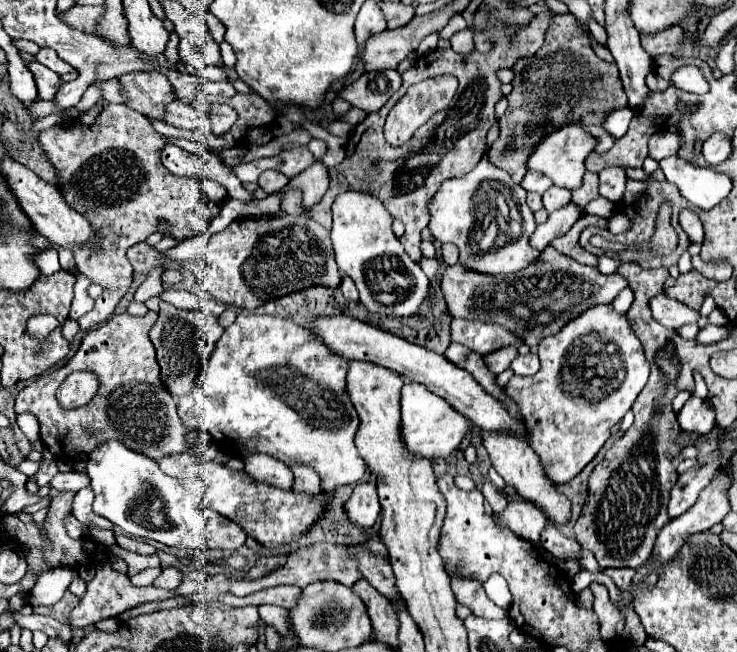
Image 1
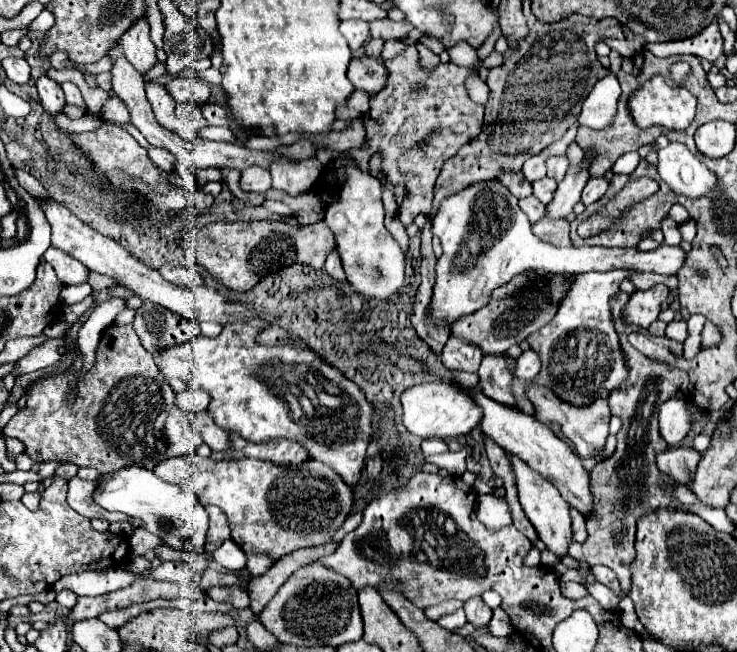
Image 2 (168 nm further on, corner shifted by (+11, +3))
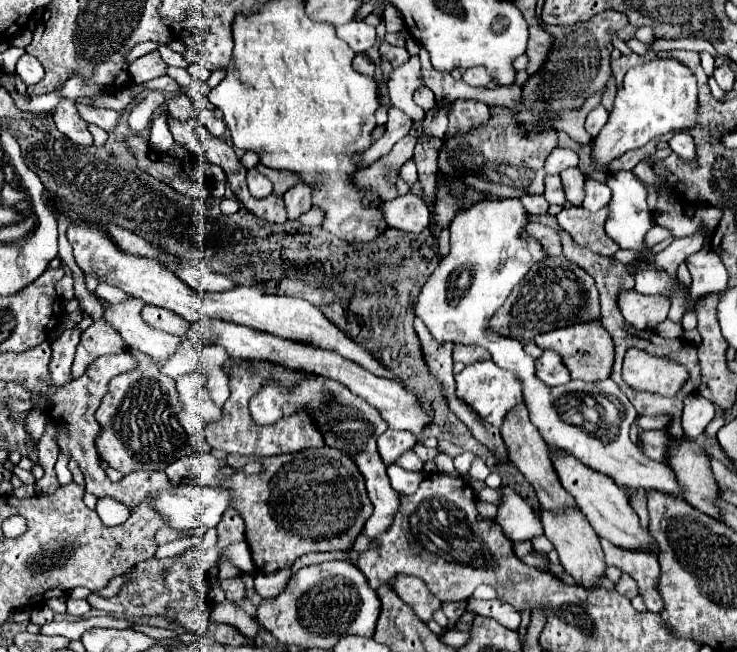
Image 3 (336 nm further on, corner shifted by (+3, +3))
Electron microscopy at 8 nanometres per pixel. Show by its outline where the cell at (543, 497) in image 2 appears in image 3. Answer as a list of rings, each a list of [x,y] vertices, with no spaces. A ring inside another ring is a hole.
[[[564,508],[560,512],[542,510],[540,520],[542,520],[542,526],[544,526],[544,536],[554,544],[564,570],[576,582],[580,582],[580,586],[594,588],[596,580],[600,576],[604,576],[606,564],[604,564],[604,554],[602,554],[602,548],[600,548],[600,540],[596,536],[594,528],[588,524],[586,516],[576,508]]]

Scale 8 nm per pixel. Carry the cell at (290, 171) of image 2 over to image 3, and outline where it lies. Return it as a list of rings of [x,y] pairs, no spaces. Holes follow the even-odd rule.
[[[298,182],[296,186],[292,186],[284,192],[284,202],[286,202],[286,208],[288,208],[288,218],[290,220],[296,220],[302,212],[310,210],[312,192],[314,192],[314,188],[304,184],[304,182]]]

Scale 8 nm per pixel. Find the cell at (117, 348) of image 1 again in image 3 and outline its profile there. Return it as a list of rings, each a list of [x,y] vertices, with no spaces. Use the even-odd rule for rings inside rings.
[[[128,348],[128,352],[136,360],[136,368],[110,380],[108,394],[94,414],[100,424],[94,446],[98,456],[122,474],[134,470],[164,470],[174,460],[194,452],[188,434],[178,424],[178,414],[182,412],[178,390],[174,380],[162,374],[150,356],[136,348]]]

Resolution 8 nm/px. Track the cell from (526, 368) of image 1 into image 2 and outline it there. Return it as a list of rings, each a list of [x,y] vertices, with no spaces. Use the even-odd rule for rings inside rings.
[[[526,350],[516,362],[516,378],[520,380],[534,380],[540,374],[540,358],[536,352]]]

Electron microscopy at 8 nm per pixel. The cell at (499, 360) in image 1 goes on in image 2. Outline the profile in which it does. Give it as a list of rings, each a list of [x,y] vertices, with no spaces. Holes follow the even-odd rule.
[[[486,354],[480,368],[478,368],[478,376],[480,376],[480,386],[484,396],[488,396],[490,400],[496,400],[498,404],[508,404],[510,408],[518,408],[516,398],[512,396],[512,374],[506,368],[506,360],[504,356],[492,356]]]

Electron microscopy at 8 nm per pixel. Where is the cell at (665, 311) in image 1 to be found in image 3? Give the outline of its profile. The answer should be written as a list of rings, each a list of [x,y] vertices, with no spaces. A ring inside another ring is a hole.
[[[636,290],[622,292],[618,296],[618,304],[624,320],[636,330],[654,330],[668,316],[670,310],[668,298],[660,294],[644,296]]]

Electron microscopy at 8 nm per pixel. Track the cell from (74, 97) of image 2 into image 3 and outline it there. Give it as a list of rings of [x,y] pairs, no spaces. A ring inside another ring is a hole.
[[[78,102],[78,104],[76,104],[76,108],[78,108],[78,112],[80,112],[82,120],[92,122],[92,124],[100,126],[100,128],[102,128],[102,130],[106,130],[106,132],[112,132],[112,130],[114,130],[114,126],[118,124],[118,116],[120,116],[120,114],[118,114],[116,110],[94,108],[94,106],[88,106],[88,104],[82,104],[82,102]]]

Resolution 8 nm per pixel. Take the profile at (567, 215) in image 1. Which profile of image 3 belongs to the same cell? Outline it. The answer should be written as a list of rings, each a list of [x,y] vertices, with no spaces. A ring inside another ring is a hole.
[[[654,60],[644,66],[630,68],[616,94],[606,126],[592,142],[592,162],[602,170],[624,152],[640,148],[656,136],[690,130],[698,122],[698,108],[696,76],[678,60]]]

